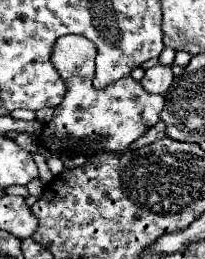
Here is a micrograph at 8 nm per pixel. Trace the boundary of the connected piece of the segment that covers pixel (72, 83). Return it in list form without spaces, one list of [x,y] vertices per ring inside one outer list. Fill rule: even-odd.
[[[63,36],[57,40],[51,56],[53,66],[67,84],[67,94],[57,106],[53,120],[43,128],[43,134],[87,138],[105,136],[103,144],[111,152],[125,152],[131,142],[135,142],[147,128],[159,122],[159,110],[163,110],[165,98],[159,94],[149,94],[141,82],[131,76],[113,82],[111,86],[97,90],[93,88],[91,64],[93,64],[93,42],[83,36]]]

